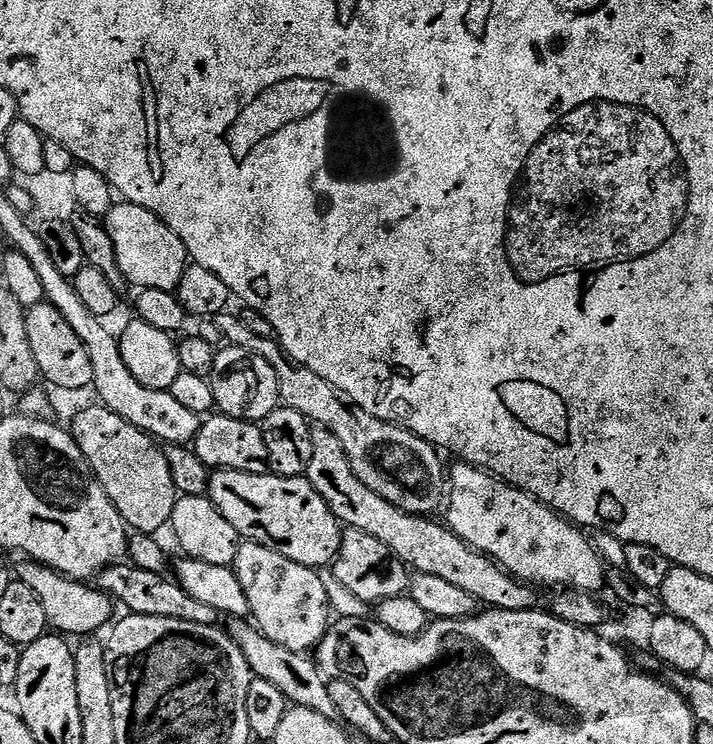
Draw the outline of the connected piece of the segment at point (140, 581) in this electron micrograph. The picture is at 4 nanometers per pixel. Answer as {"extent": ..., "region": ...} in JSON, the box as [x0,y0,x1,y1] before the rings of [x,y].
{"extent":[100,562,217,624],"region":[[[118,562],[114,565],[108,565],[100,575],[101,589],[107,594],[113,596],[120,604],[121,602],[128,608],[127,611],[141,616],[160,616],[160,617],[178,617],[186,621],[202,622],[203,624],[213,623],[217,617],[217,610],[210,607],[208,603],[190,595],[177,581],[166,578],[166,574],[158,571],[144,570],[128,562]]]}

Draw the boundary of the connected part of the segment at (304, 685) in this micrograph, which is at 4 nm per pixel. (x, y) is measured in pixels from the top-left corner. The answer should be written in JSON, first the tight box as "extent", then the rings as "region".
{"extent":[230,618,338,718],"region":[[[236,618],[231,622],[233,623],[232,628],[230,627],[231,633],[238,641],[244,657],[247,658],[248,664],[257,677],[272,681],[297,707],[314,709],[329,718],[337,713],[338,709],[331,694],[329,681],[327,677],[324,678],[323,669],[313,657],[272,641],[249,619]]]}

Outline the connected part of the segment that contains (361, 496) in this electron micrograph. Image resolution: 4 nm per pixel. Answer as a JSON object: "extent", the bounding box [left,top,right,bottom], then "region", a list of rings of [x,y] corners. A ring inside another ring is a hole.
{"extent":[306,424,534,609],"region":[[[320,424],[313,429],[312,441],[315,444],[315,450],[308,463],[306,476],[318,492],[320,490],[320,474],[324,474],[328,478],[328,482],[332,486],[328,490],[330,494],[325,499],[340,521],[347,525],[352,523],[352,508],[372,508],[370,510],[370,516],[372,516],[370,524],[374,524],[374,530],[378,530],[377,537],[390,544],[394,540],[400,540],[400,534],[396,534],[396,530],[402,530],[402,540],[406,536],[404,548],[408,552],[416,554],[416,550],[420,546],[420,564],[416,568],[417,571],[442,576],[442,578],[464,588],[483,603],[486,601],[486,604],[491,607],[526,609],[534,604],[534,596],[531,592],[533,589],[516,580],[511,573],[505,572],[493,558],[477,551],[445,525],[441,524],[440,526],[432,521],[432,518],[406,512],[373,488],[367,487],[357,475],[339,436],[327,425]],[[336,488],[338,488],[338,494],[336,494]],[[388,526],[394,526],[392,528],[394,534],[390,532],[390,536],[388,536]]]}

